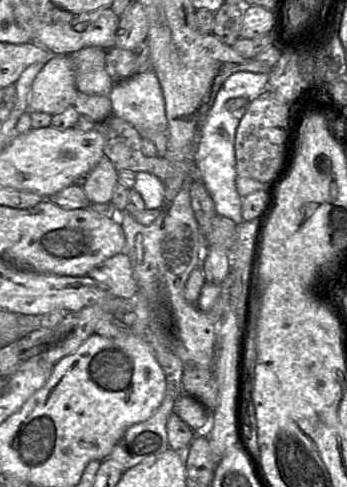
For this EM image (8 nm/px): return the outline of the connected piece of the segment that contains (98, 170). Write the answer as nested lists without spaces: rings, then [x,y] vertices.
[[[107,158],[103,159],[79,181],[92,204],[110,203],[118,182],[118,170]]]

